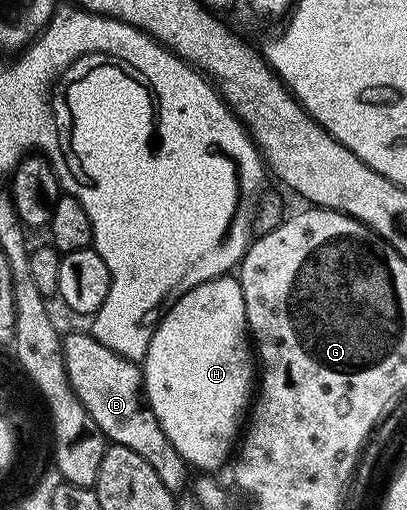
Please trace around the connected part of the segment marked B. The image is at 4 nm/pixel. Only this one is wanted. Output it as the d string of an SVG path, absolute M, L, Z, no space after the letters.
M89 331L65 333L62 341L62 353L64 354L64 366L68 374L68 382L80 398L84 410L92 414L92 422L100 426L110 444L128 446L156 474L160 474L160 482L172 493L181 493L180 490L186 484L186 472L188 465L182 455L168 442L168 434L160 426L160 422L152 414L150 405L147 404L144 395L144 372L135 361L124 358L108 346L96 342L96 338Z

